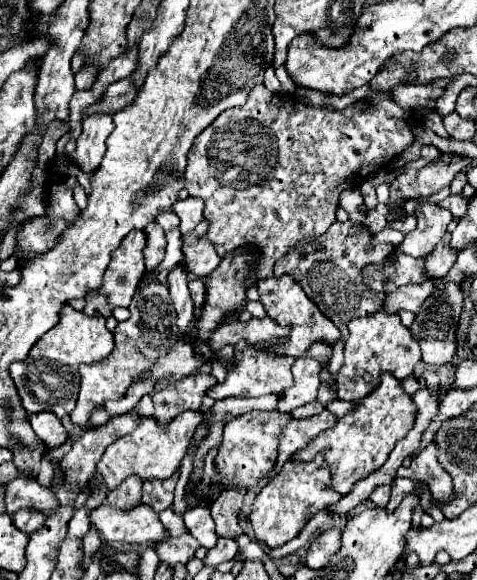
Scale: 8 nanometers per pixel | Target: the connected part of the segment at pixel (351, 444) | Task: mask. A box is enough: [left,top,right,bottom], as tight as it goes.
[292,373,416,495]

